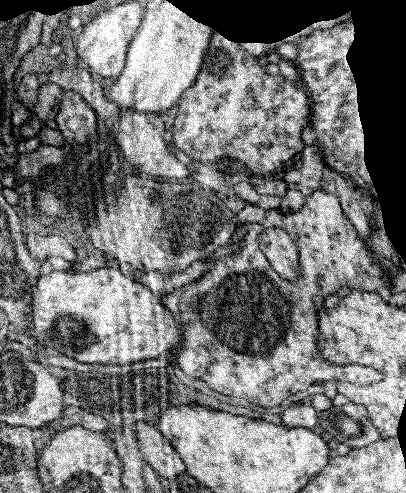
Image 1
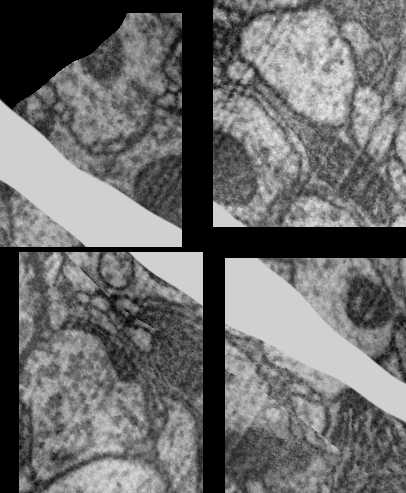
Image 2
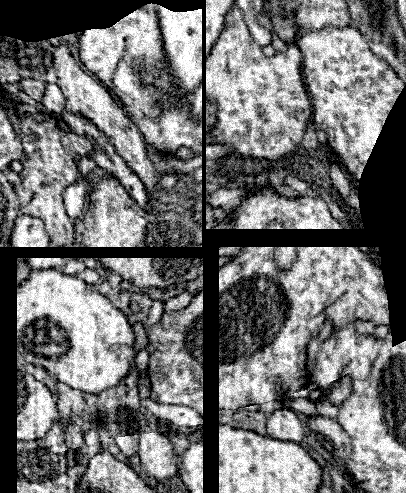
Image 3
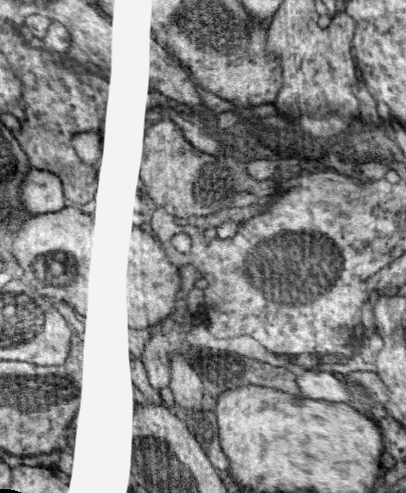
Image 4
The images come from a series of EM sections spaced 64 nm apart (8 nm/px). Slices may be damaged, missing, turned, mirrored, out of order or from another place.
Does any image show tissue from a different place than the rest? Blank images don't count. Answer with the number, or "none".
none

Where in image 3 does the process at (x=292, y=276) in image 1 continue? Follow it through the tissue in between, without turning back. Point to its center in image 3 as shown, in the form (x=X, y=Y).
(x=286, y=256)

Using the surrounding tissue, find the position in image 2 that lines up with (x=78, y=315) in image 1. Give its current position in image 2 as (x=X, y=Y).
(x=346, y=307)

